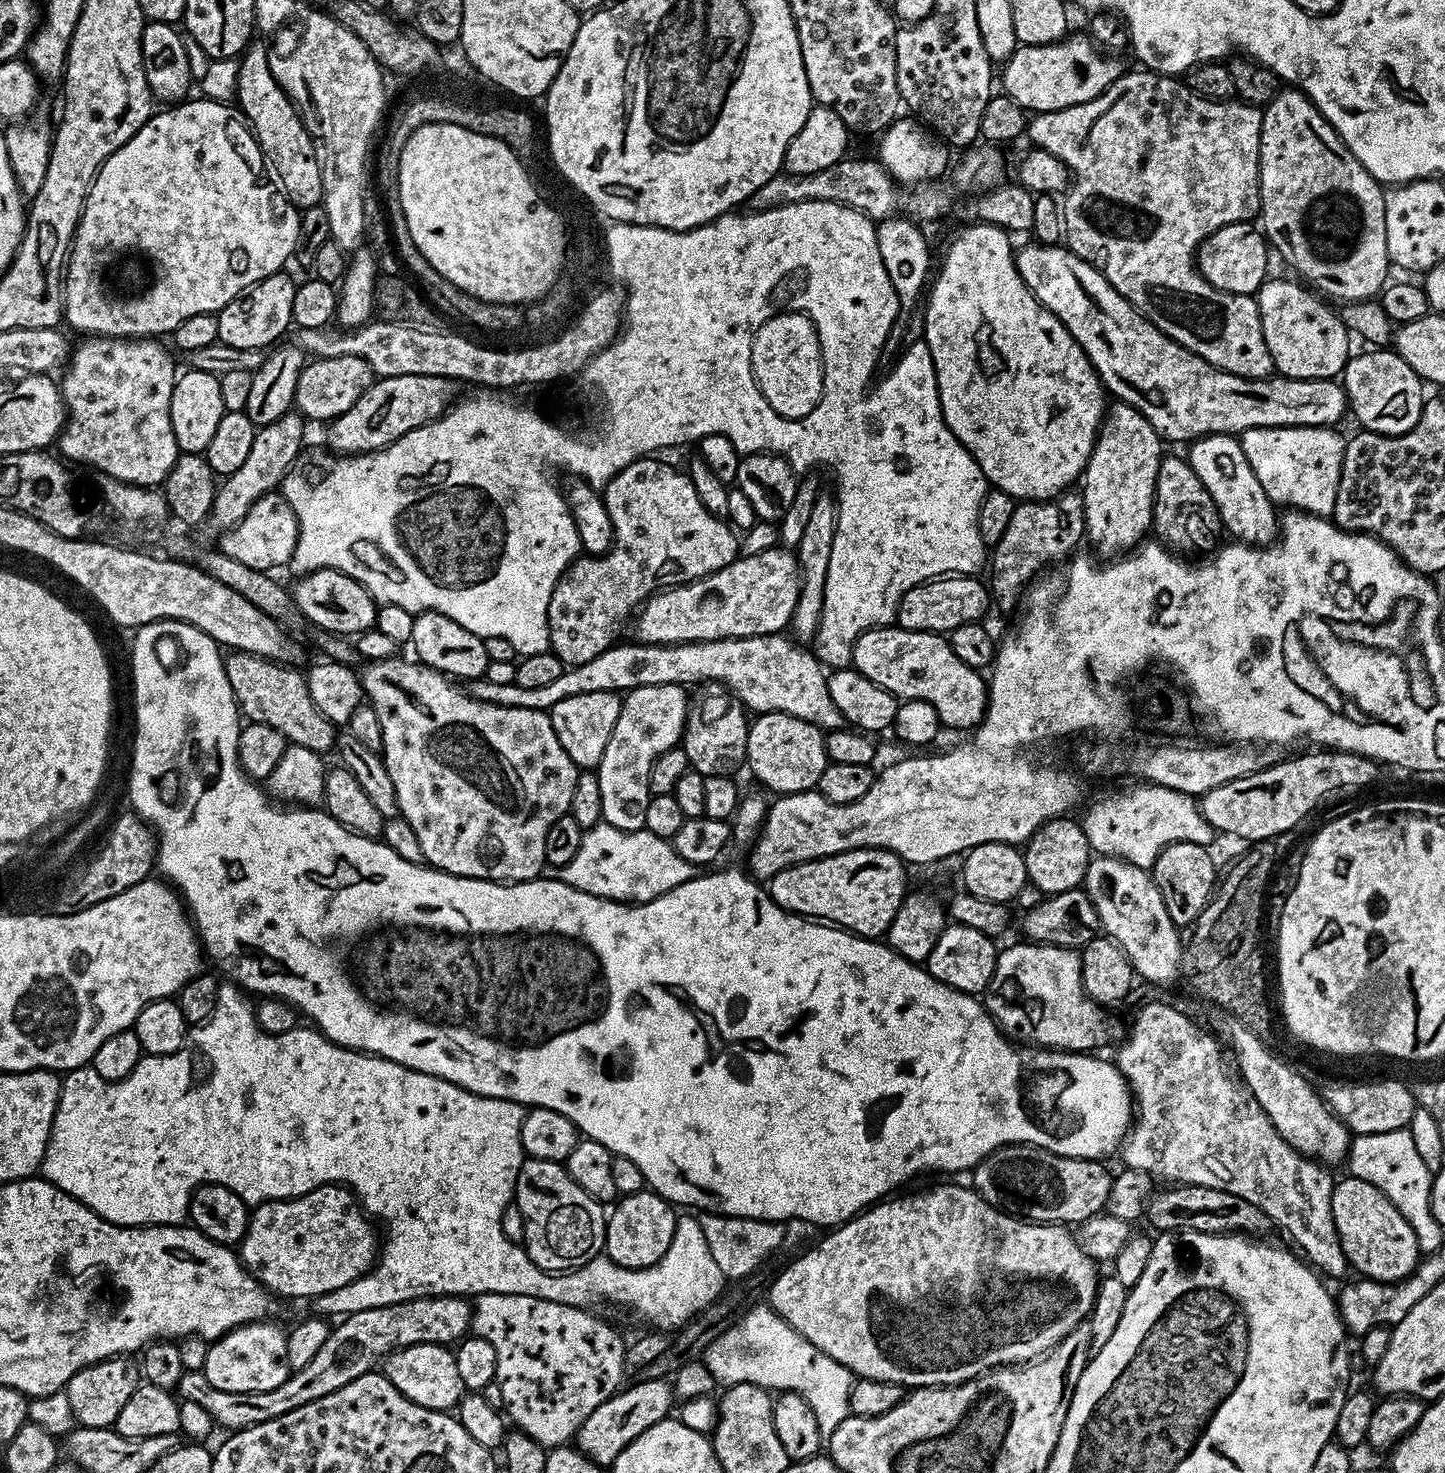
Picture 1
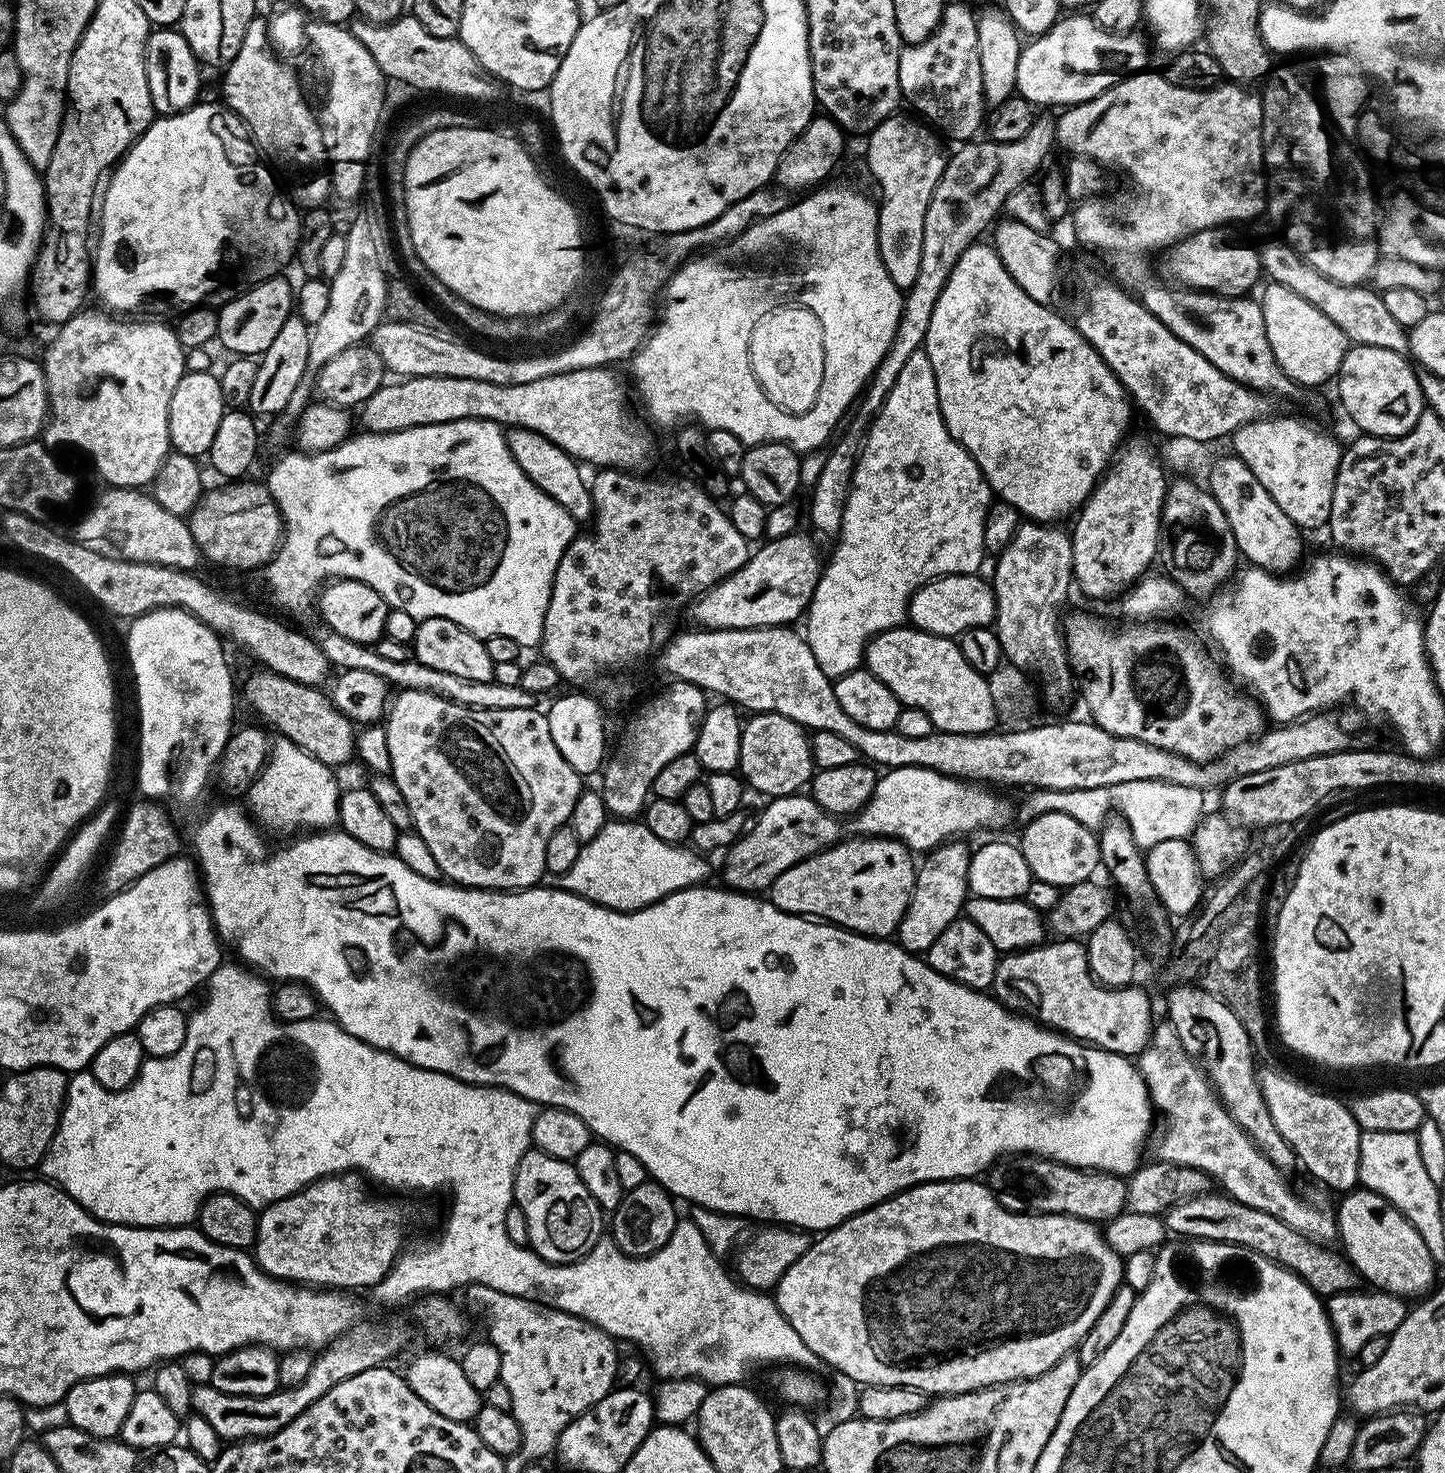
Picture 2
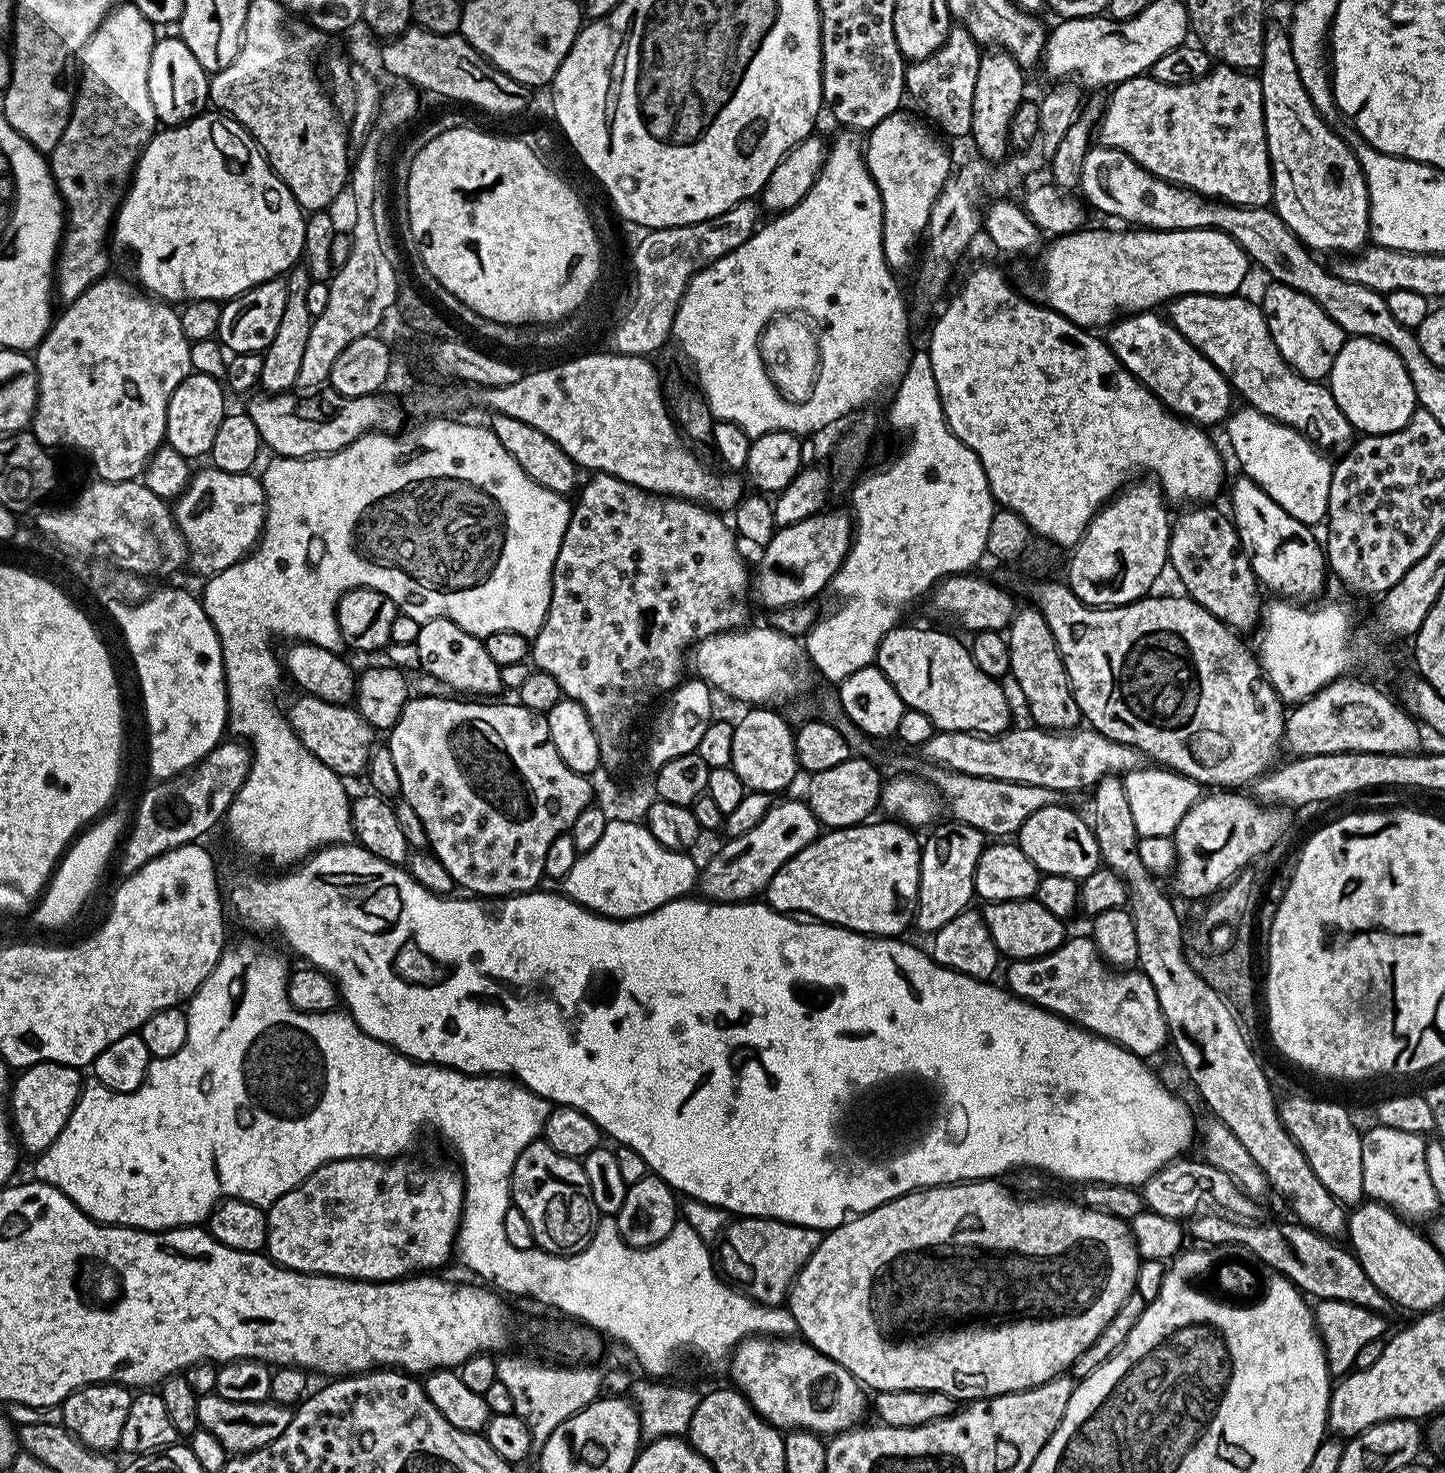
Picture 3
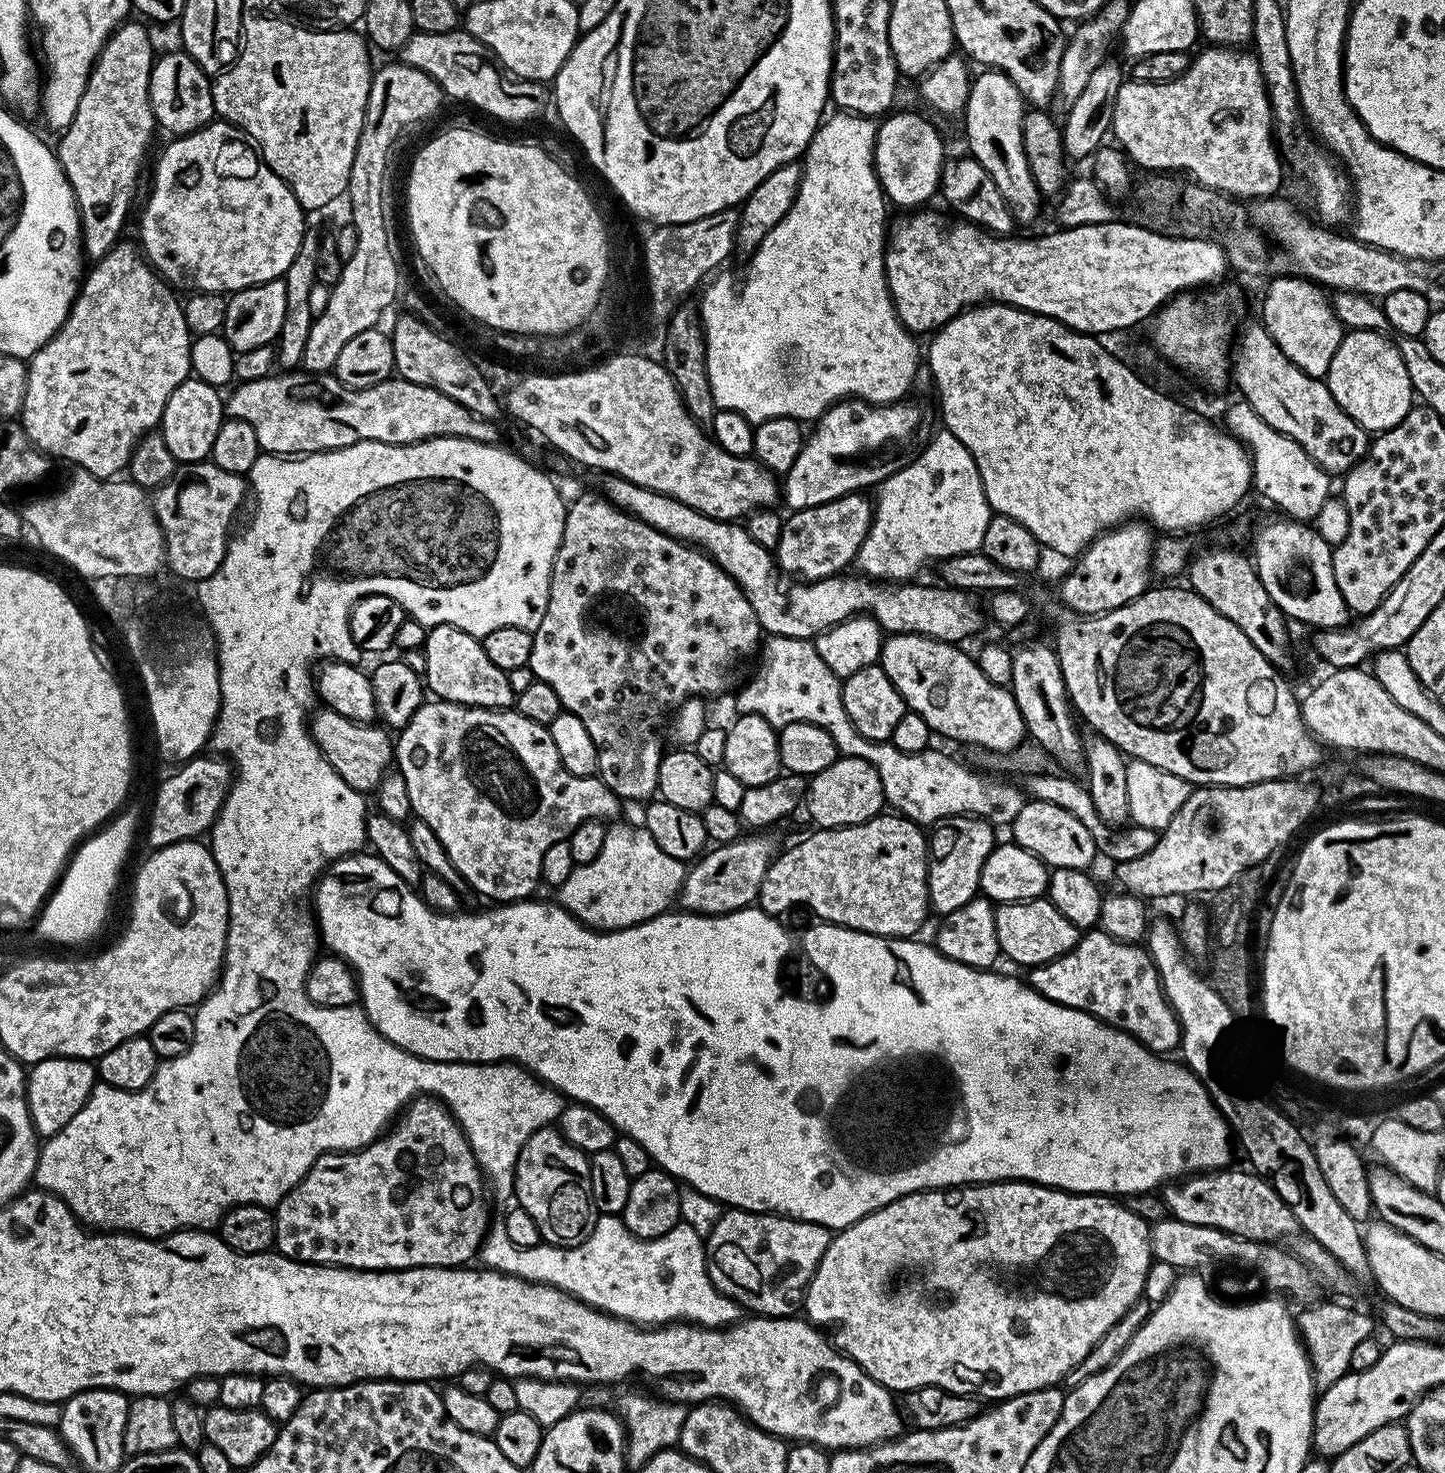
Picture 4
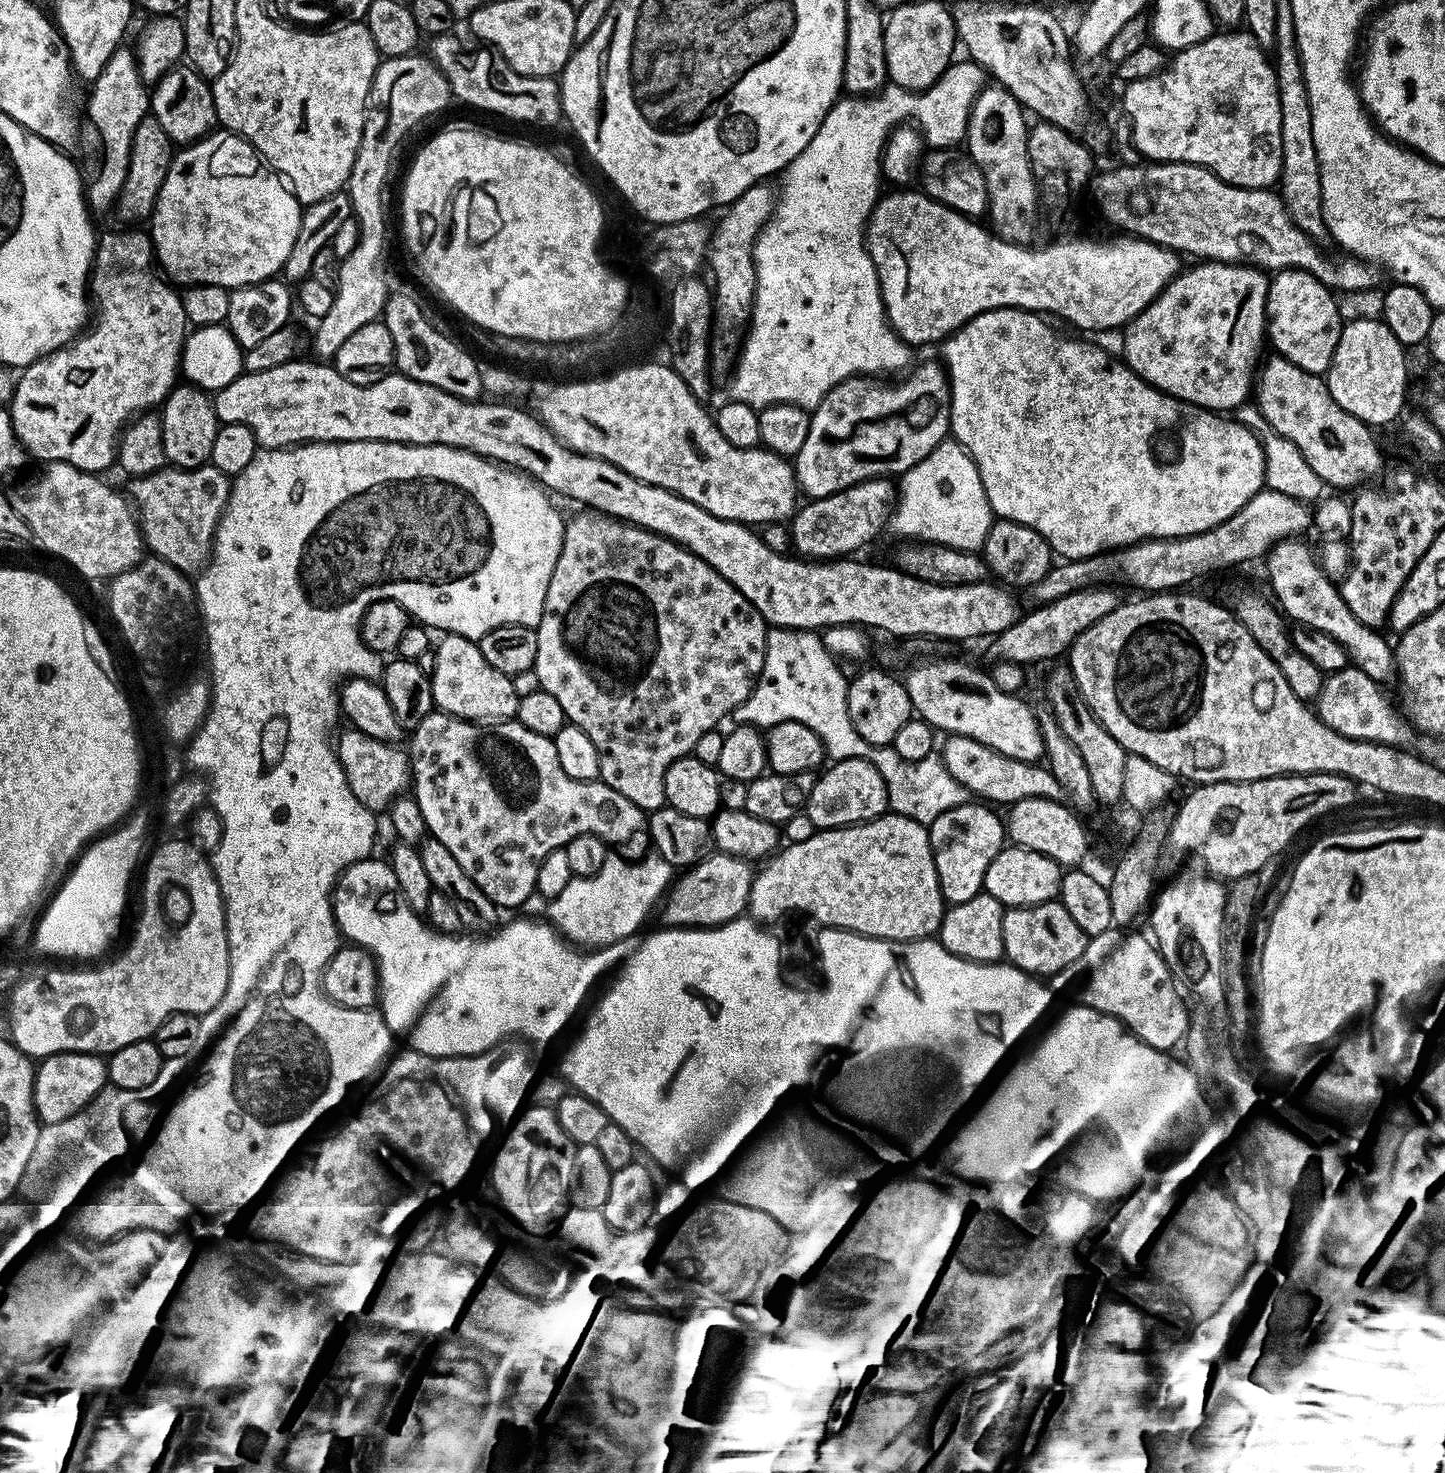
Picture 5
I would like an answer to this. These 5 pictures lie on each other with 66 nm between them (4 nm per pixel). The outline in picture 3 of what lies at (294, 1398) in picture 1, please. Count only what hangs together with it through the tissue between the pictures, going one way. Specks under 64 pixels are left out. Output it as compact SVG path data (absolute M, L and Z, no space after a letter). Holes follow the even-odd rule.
M215 1394L197 1395L194 1407L196 1407L196 1420L200 1423L197 1425L203 1431L214 1434L214 1438L218 1438L218 1442L222 1442L225 1452L229 1454L247 1454L265 1448L270 1442L274 1442L274 1438L283 1434L286 1426L290 1426L293 1414L293 1409L289 1405L278 1404L271 1399L258 1402L230 1402L230 1398L222 1398Z

